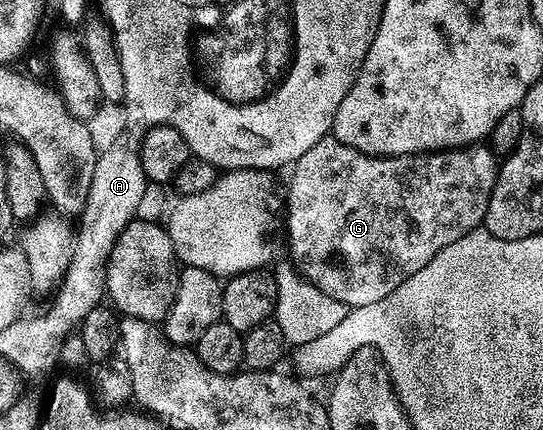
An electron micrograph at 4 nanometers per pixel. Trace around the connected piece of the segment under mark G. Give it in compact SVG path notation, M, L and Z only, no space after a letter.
M332 134L325 136L320 138L320 142L316 142L316 146L312 146L312 150L308 150L308 154L301 156L292 165L294 177L290 180L288 213L284 218L284 226L288 231L288 248L294 251L293 259L301 266L306 278L313 281L326 294L332 294L332 298L344 302L347 309L372 306L372 302L388 298L388 294L392 294L392 290L396 290L396 286L400 286L404 278L412 278L416 270L428 266L428 262L432 262L432 258L436 258L436 254L440 254L444 246L452 246L456 238L464 238L464 234L468 234L485 221L499 167L500 160L495 149L482 142L467 144L465 147L448 148L442 152L421 152L415 156L369 156L352 146L344 146L344 142L340 142Z

